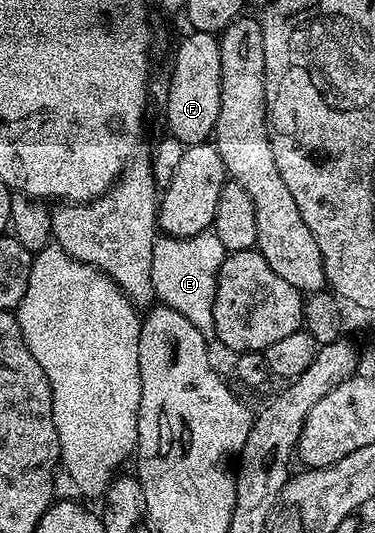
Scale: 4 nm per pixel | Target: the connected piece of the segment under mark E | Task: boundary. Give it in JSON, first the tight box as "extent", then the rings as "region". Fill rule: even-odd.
{"extent":[153,229,225,337],"region":[[[208,229],[193,237],[173,237],[163,235],[156,238],[153,245],[153,289],[155,299],[169,309],[175,309],[190,321],[205,337],[214,336],[215,322],[213,321],[213,301],[215,300],[215,285],[219,278],[219,267],[225,258],[223,242],[215,236],[214,230]]]}

